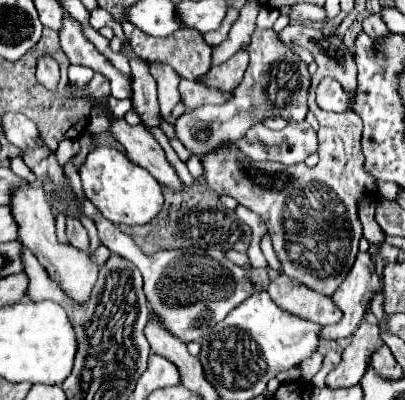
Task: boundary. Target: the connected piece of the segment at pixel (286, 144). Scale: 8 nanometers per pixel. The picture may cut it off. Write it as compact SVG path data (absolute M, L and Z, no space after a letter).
M307 120L289 122L283 130L269 130L265 124L257 124L237 140L237 146L251 160L291 166L317 152L317 134Z

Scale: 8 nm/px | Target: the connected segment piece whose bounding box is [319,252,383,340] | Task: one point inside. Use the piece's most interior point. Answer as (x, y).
(359, 287)

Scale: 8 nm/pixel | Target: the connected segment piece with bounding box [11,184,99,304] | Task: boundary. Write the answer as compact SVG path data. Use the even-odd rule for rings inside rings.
M33 184L19 186L17 192L11 194L11 214L19 226L19 238L23 240L23 246L33 250L33 254L43 264L43 268L51 274L51 278L61 286L61 290L71 300L75 300L77 304L87 302L99 274L99 265L94 259L94 254L91 256L73 246L59 244L55 236L55 216L51 212L51 206L47 202L43 188Z

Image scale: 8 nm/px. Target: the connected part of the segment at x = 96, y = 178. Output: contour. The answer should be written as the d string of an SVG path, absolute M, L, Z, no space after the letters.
M95 146L79 168L79 176L83 182L83 194L107 220L117 226L147 224L159 214L163 206L163 192L159 182L147 170L131 164L131 160L127 160L127 156L117 148Z

